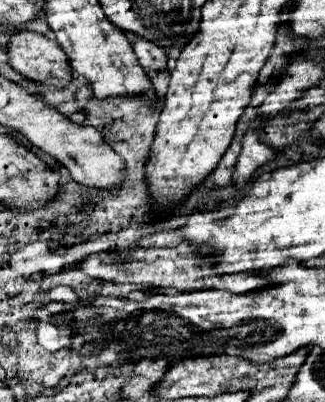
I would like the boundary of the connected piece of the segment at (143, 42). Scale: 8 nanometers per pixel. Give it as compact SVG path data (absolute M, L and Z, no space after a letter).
M127 33L127 37L131 39L133 51L145 69L153 69L153 71L167 69L167 53L161 47L157 47L147 39L141 39L141 35L135 33Z

